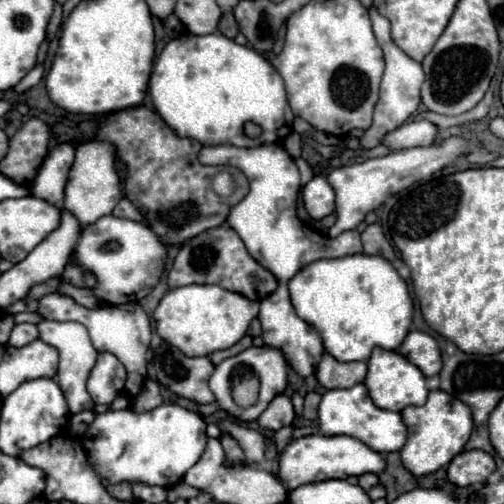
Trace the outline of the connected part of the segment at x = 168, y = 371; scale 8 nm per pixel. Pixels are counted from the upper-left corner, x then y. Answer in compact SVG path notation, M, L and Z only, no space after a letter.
M163 342L155 350L153 366L157 380L173 394L197 404L209 404L215 400L207 384L215 370L209 358L187 358L181 350Z

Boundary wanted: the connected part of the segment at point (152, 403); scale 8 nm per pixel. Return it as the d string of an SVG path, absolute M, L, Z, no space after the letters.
M147 378L139 390L139 394L131 400L131 408L135 412L147 412L147 410L153 410L157 406L163 404L163 396L161 396L161 388L155 380Z

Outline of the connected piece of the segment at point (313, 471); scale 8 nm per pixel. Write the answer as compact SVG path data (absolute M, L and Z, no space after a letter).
M311 434L311 436L295 438L283 448L283 452L279 454L277 478L285 484L285 488L295 490L301 484L321 482L321 480L329 480L329 478L361 476L367 472L379 474L383 468L385 468L385 460L371 448L365 448L365 444L361 444L361 440L353 440L351 436Z

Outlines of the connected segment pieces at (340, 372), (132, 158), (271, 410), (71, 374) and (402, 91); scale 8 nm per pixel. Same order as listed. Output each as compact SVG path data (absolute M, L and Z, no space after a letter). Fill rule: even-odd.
M327 352L321 356L321 362L317 364L317 382L331 390L331 388L351 388L353 384L359 384L367 376L367 364L365 362L339 362Z
M137 106L107 118L99 132L99 140L109 140L117 146L117 156L121 162L127 162L125 178L125 196L131 198L133 206L145 214L147 226L159 236L165 246L179 246L193 236L223 224L229 208L235 206L247 192L247 182L239 170L231 170L233 176L241 176L241 190L237 198L221 198L213 192L211 180L221 170L219 166L203 166L197 160L197 140L179 138L161 116L147 108ZM145 168L151 168L145 174Z
M279 394L271 400L271 404L267 406L267 410L259 416L259 426L267 428L267 430L279 430L283 426L293 424L295 420L295 410L291 404L291 398L285 394Z
M41 320L37 324L39 328L39 338L51 346L55 346L59 350L59 372L57 372L57 382L67 398L69 410L71 414L79 414L83 410L91 410L93 408L93 400L85 388L89 372L97 360L97 350L93 348L87 328L79 322L55 322L55 320Z
M373 6L369 8L369 18L371 18L371 24L373 24L373 32L375 32L375 38L385 54L385 72L383 72L383 78L381 78L381 92L379 92L379 100L377 100L377 106L375 106L375 114L373 114L373 124L363 132L363 136L359 138L361 146L363 148L375 148L383 136L395 128L399 128L411 114L417 112L417 106L421 102L419 98L419 90L421 90L421 84L423 84L423 68L419 62L415 62L413 58L409 58L393 40L391 40L391 22L381 16Z

